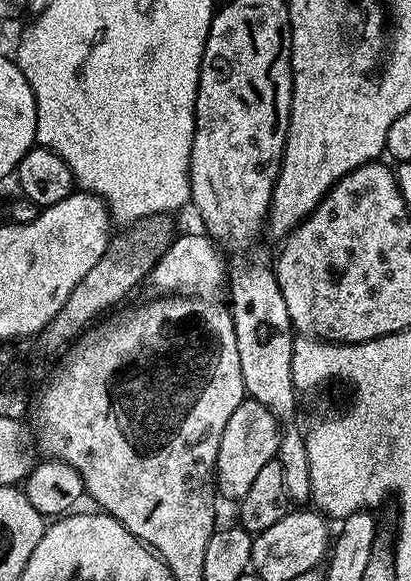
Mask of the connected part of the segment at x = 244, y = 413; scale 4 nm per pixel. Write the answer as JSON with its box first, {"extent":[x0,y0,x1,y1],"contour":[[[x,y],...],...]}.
{"extent":[216,400,280,500],"contour":[[[247,400],[232,412],[227,426],[224,428],[224,436],[220,436],[220,452],[218,453],[218,468],[216,471],[216,490],[219,495],[226,498],[240,500],[244,492],[252,485],[254,477],[260,473],[264,464],[275,461],[278,452],[278,440],[280,437],[280,424],[264,408],[264,404],[253,400]]]}

